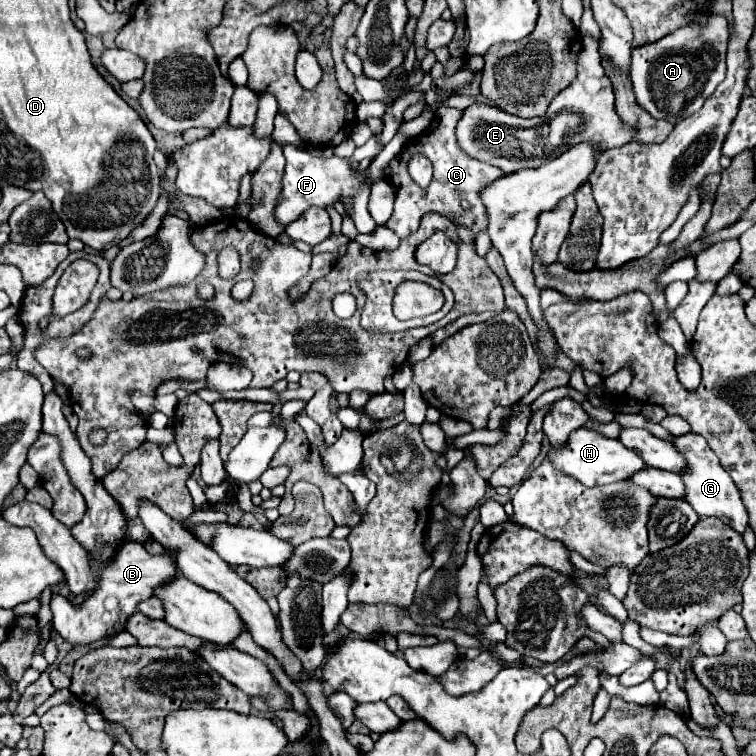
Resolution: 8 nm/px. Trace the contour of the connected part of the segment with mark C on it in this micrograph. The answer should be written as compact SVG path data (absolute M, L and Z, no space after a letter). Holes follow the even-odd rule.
M440 107L436 111L432 123L424 129L424 133L418 135L412 145L406 145L384 169L386 179L396 187L396 211L392 213L392 219L386 223L386 227L392 229L400 239L414 233L420 227L420 219L426 213L440 213L440 215L448 217L454 225L468 227L472 231L472 237L476 237L480 231L486 231L486 227L488 227L488 213L480 199L480 191L484 187L488 187L490 183L494 183L496 179L504 177L506 173L494 165L468 157L468 153L464 153L460 149L460 145L456 141L456 123L460 121L462 113L464 113L462 109ZM416 153L426 155L434 165L434 179L432 179L430 187L426 187L426 189L420 189L408 175L408 161ZM462 199L466 199L470 203L468 209L462 209L462 205L460 205Z

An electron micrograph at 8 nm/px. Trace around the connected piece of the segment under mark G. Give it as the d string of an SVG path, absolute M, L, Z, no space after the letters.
M688 433L682 437L674 437L674 443L676 447L680 447L680 451L684 451L684 457L688 459L688 467L692 467L692 475L682 475L688 491L686 501L694 507L694 511L700 517L718 517L720 521L724 521L728 527L732 527L742 535L748 527L748 511L742 503L736 483L732 481L728 471L720 465L716 453L710 449L706 439L700 435Z

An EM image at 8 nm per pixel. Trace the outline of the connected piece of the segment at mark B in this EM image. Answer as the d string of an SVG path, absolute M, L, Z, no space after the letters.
M124 543L116 553L114 561L102 567L100 589L96 595L88 597L80 607L74 607L68 599L60 595L52 595L52 625L62 639L66 639L72 647L98 643L118 631L124 631L126 621L138 613L138 603L146 601L154 595L156 587L162 587L176 579L180 573L176 565L176 557L172 549L164 549L160 555L150 555L140 543Z

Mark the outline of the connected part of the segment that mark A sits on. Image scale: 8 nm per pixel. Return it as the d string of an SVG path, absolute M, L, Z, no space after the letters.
M710 15L706 23L682 27L656 43L636 47L632 51L630 79L638 105L652 117L664 119L672 125L696 113L720 81L724 81L728 37L728 19L724 15Z

